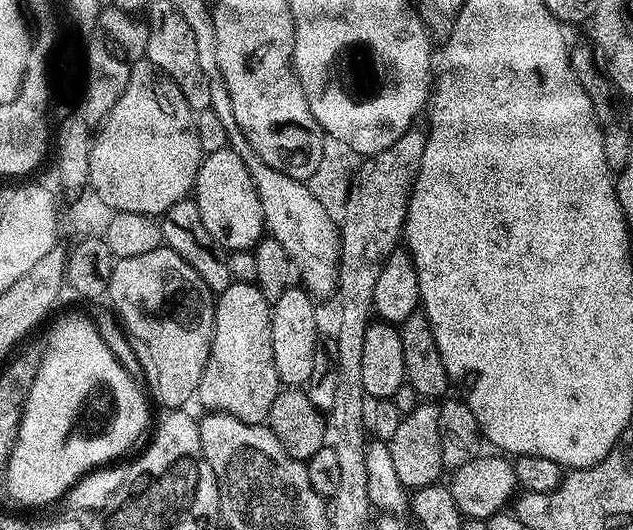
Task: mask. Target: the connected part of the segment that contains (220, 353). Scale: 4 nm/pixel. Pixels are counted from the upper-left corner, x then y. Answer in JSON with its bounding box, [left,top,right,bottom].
[197,281,280,425]

